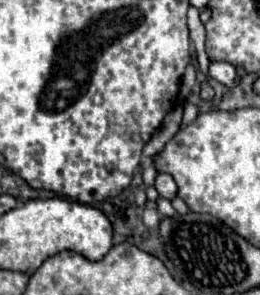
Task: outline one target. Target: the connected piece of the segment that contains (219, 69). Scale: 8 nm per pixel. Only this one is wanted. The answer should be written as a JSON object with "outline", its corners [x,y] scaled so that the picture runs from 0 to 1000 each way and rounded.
{"outline":[[[815,210],[808,217],[808,258],[823,271],[838,271],[846,285],[862,285],[869,298],[900,298],[923,278],[923,258],[915,258],[908,231],[877,210]]]}

